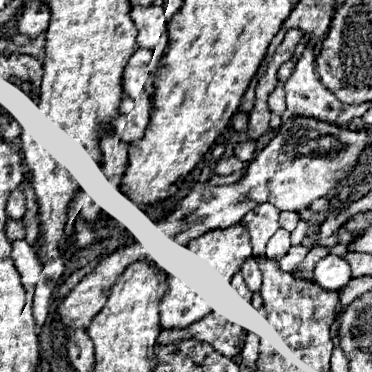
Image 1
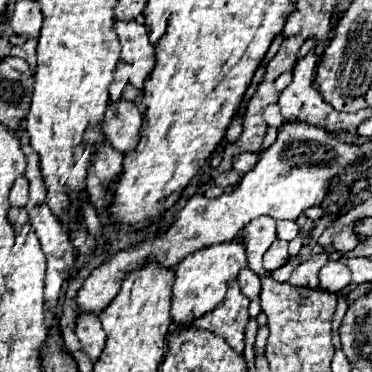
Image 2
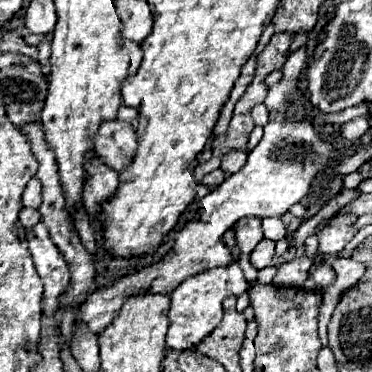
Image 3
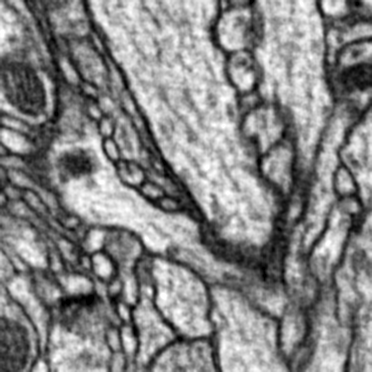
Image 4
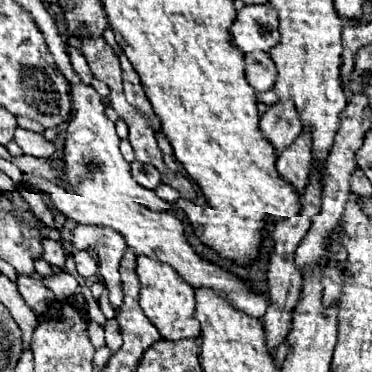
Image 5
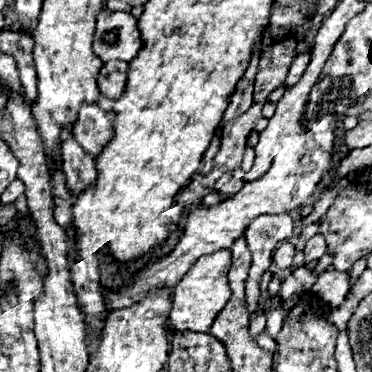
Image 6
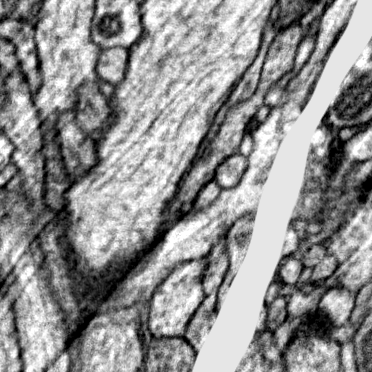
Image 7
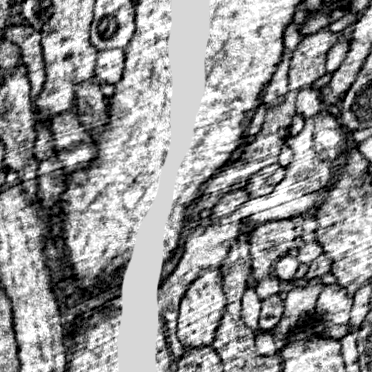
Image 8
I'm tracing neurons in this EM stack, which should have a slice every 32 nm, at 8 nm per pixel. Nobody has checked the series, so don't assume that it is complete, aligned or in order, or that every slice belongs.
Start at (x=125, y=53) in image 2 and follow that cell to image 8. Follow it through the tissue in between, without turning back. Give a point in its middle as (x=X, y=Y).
(x=112, y=25)

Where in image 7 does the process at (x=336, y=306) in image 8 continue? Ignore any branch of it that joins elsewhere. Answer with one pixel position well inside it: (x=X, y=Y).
(x=336, y=306)

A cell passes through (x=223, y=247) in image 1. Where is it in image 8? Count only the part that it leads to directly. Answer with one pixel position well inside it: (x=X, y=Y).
(x=201, y=308)

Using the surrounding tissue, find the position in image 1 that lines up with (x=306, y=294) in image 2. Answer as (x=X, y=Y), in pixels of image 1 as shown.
(x=305, y=289)

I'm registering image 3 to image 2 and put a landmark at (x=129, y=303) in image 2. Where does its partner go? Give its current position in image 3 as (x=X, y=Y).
(x=126, y=326)

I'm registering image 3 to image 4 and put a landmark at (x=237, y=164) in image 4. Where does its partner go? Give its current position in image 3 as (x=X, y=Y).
(x=139, y=176)

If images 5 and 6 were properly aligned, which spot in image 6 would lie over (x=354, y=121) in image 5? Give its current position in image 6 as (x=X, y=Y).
(x=20, y=129)

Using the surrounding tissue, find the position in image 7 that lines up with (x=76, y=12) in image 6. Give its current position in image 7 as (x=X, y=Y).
(x=77, y=0)

